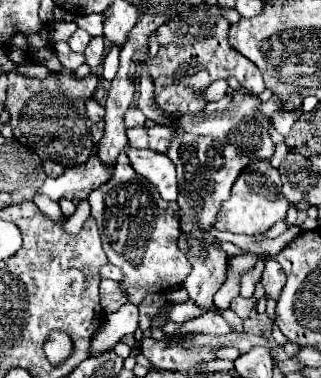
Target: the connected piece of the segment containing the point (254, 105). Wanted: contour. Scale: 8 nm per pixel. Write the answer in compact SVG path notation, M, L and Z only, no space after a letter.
M238 89L232 91L232 101L224 111L212 115L188 113L174 121L174 129L178 129L178 133L174 135L174 141L170 141L166 155L178 171L180 231L190 245L186 257L192 265L192 273L186 277L184 289L202 309L210 309L214 305L212 297L226 279L226 253L220 249L220 241L204 229L214 227L218 209L222 201L230 199L230 189L238 179L238 173L242 173L250 161L272 159L274 155L276 145L268 135L272 119L260 113L260 103L262 101L256 95Z

